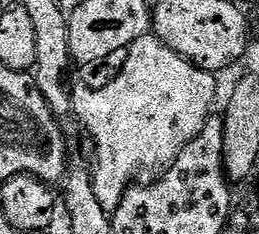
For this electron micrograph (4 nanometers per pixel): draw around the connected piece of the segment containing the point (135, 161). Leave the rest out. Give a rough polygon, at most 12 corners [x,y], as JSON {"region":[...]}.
{"region":[[153,33],[72,94],[96,200],[157,175],[204,128],[217,77]]}

